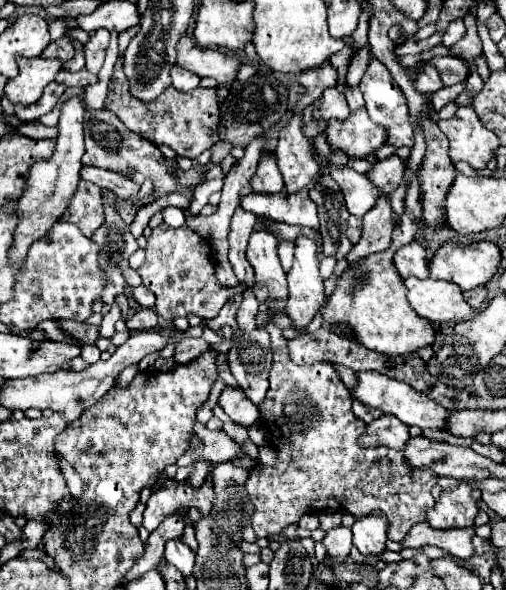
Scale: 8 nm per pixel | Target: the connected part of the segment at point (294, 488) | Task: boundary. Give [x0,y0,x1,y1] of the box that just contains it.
[245,322,457,542]

